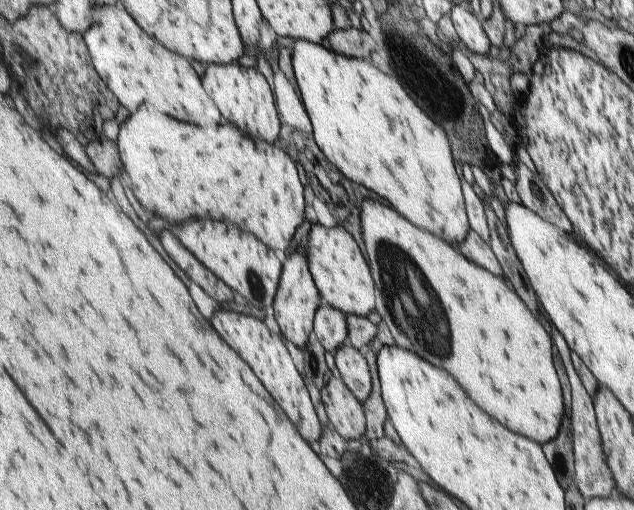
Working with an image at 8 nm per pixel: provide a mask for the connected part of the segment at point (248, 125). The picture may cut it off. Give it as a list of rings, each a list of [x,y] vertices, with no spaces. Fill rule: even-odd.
[[[237,62],[230,65],[209,65],[201,79],[203,88],[222,114],[223,122],[234,124],[252,139],[277,144],[282,130],[277,99],[273,98],[267,80],[257,70],[243,67]]]

